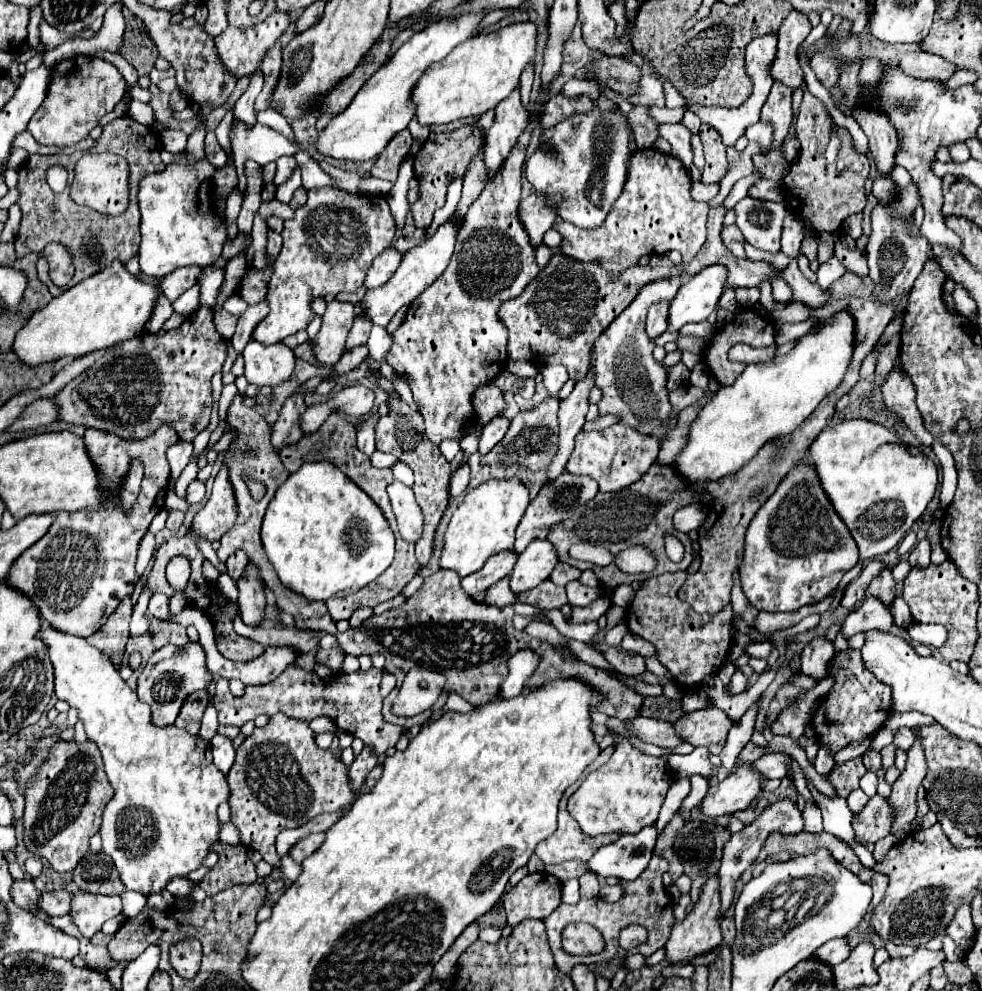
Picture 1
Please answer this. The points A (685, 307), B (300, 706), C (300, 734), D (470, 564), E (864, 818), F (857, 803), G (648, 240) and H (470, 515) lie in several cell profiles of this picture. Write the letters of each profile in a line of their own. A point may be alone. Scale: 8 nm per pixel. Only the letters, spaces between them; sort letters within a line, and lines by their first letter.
A
B
C
D H
E
F
G

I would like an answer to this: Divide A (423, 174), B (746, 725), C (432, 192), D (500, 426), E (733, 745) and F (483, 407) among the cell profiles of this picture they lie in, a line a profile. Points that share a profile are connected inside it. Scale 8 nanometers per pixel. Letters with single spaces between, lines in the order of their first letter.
A C
B E
D
F

